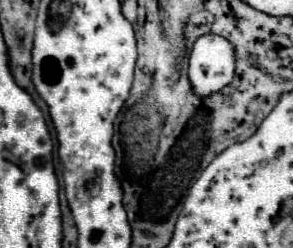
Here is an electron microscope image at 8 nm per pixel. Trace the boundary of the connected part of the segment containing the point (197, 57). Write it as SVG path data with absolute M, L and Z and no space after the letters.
M201 35L189 55L189 81L197 97L209 97L231 83L235 75L233 47L225 37Z

